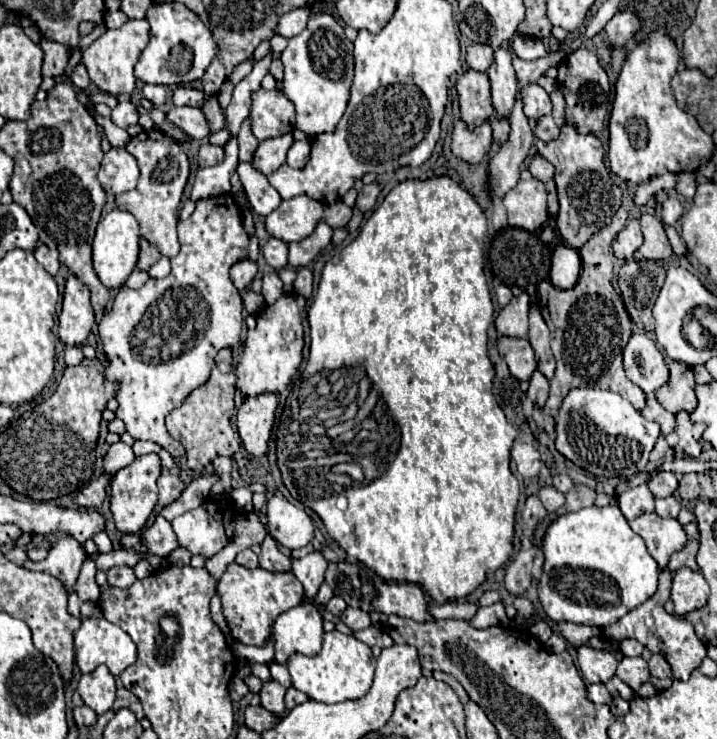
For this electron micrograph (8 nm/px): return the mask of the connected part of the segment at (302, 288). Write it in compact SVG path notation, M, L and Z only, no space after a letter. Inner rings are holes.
M299 268L297 270L297 280L295 280L295 292L303 298L311 298L313 292L313 274L309 268Z

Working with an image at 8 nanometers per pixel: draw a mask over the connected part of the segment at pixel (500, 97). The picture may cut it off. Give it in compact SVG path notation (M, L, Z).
M497 48L495 50L495 62L487 70L491 78L491 98L495 116L509 118L513 110L513 102L517 98L517 76L511 66L511 50L509 48Z

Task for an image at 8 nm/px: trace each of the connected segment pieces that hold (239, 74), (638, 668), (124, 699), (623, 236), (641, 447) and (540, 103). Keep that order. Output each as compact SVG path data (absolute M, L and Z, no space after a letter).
M252 58L246 59L233 70L228 79L233 82L233 85L236 85L251 72L254 65Z
M625 656L617 666L617 676L637 692L639 686L649 680L647 662L641 656L637 656L637 658L627 658Z
M117 678L117 700L115 700L115 704L113 704L113 710L117 712L117 710L121 710L121 708L129 708L139 720L145 718L139 698L137 698L135 694L131 694L131 692L119 682L119 678Z
M629 220L625 228L617 234L613 242L613 252L617 258L625 260L625 258L631 258L641 244L643 244L643 234L639 228L639 220Z
M573 388L565 396L555 422L555 448L573 464L603 478L611 478L613 470L621 480L643 472L649 452L659 438L657 422L645 420L619 394L599 388Z
M527 84L527 86L521 86L519 88L519 94L523 98L523 104L525 104L525 114L531 122L537 122L539 118L551 114L553 110L553 104L551 104L551 98L549 94L539 86L539 84Z

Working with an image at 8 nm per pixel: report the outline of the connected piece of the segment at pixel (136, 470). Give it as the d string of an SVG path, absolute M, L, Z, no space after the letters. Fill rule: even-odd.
M159 454L137 456L129 466L121 468L111 482L111 512L119 532L139 532L157 504L157 478L161 476Z

